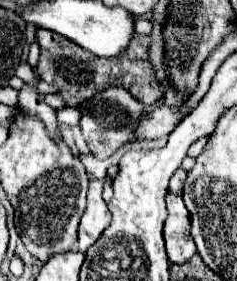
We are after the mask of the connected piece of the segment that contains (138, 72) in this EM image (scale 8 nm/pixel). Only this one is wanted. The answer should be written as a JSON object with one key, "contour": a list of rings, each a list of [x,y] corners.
{"contour":[[[42,27],[36,29],[36,41],[40,45],[40,61],[36,73],[40,75],[42,81],[56,85],[60,89],[60,95],[70,107],[76,107],[86,99],[92,99],[92,95],[104,91],[110,85],[124,87],[126,91],[132,93],[134,99],[138,99],[144,105],[154,105],[164,97],[164,87],[156,79],[156,73],[150,63],[150,55],[148,55],[150,37],[146,35],[136,35],[126,53],[110,59],[100,59],[90,51],[84,51],[76,43],[70,43],[70,39]]]}

